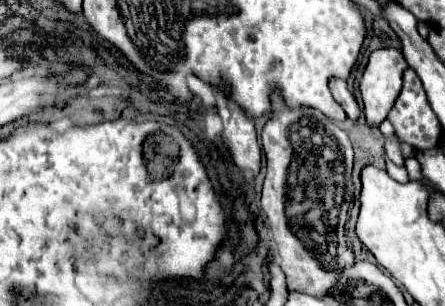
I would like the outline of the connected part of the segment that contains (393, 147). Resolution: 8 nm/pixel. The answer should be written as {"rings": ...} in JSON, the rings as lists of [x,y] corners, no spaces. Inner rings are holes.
{"rings":[[[386,138],[384,142],[386,142],[386,144],[384,144],[384,148],[386,148],[386,154],[388,154],[388,158],[390,158],[394,164],[398,164],[398,166],[404,166],[404,156],[402,156],[402,150],[400,150],[400,144],[398,144],[398,140],[396,140],[396,138]]]}

